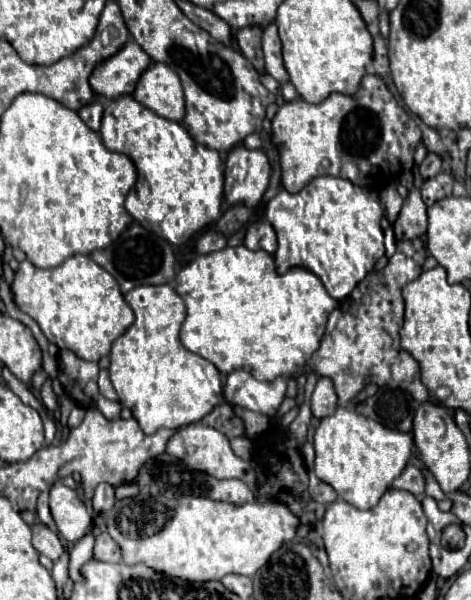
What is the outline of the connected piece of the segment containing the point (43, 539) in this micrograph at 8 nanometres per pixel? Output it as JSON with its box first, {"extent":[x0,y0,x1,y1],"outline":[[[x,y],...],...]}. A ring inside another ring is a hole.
{"extent":[31,523,63,561],"outline":[[[43,523],[31,525],[31,531],[33,531],[33,547],[35,547],[41,555],[49,557],[51,561],[57,561],[59,555],[63,553],[63,545],[61,545],[57,533],[53,533],[53,531],[51,531],[47,525],[43,525]]]}

